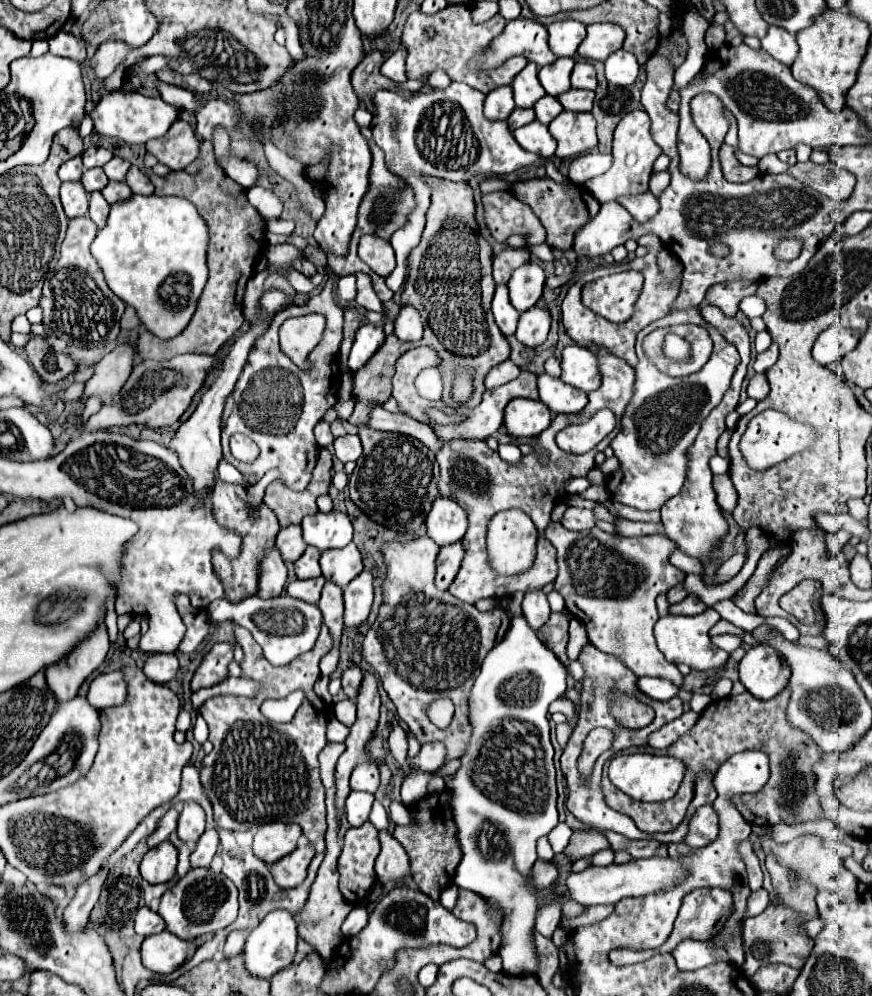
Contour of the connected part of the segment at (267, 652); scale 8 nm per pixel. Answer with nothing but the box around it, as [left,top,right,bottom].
[209,595,321,665]

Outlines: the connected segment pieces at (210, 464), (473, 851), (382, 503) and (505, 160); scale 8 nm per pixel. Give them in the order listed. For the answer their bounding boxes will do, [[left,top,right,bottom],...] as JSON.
[[169,289,297,489],[447,615,567,977],[349,425,439,535],[373,83,539,255]]

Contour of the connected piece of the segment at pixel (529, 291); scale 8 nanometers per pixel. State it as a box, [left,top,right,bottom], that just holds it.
[507,261,545,313]

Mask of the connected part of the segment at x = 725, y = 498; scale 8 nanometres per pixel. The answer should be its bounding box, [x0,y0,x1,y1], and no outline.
[713,473,737,513]

